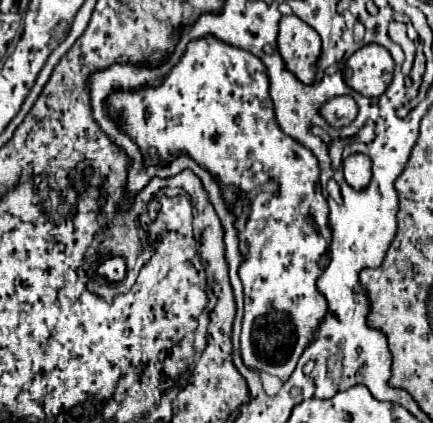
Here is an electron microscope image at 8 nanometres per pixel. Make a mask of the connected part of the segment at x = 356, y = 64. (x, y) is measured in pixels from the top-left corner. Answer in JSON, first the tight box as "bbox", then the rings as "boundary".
{"bbox":[343,45,393,97],"boundary":[[[365,45],[355,51],[343,69],[345,83],[367,97],[383,95],[393,79],[393,59],[389,51],[381,45]]]}

